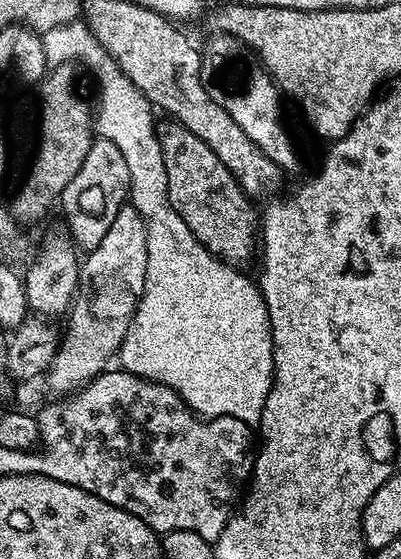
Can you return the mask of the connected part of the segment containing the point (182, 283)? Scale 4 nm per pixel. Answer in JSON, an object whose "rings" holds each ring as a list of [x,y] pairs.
{"rings":[[[77,18],[71,20],[69,24],[62,26],[54,26],[49,32],[43,33],[40,41],[39,51],[44,52],[46,59],[52,63],[52,66],[72,66],[68,64],[81,64],[88,72],[96,75],[96,84],[100,87],[100,101],[94,104],[94,132],[101,140],[112,140],[114,146],[118,146],[118,150],[122,150],[122,158],[126,158],[126,166],[130,169],[130,186],[128,194],[130,203],[140,212],[141,218],[144,219],[146,228],[146,274],[144,293],[137,302],[136,312],[132,316],[129,328],[126,330],[125,338],[121,343],[118,353],[119,367],[125,372],[134,374],[135,376],[143,376],[145,380],[152,380],[156,384],[164,384],[167,388],[172,388],[184,400],[185,404],[201,418],[211,418],[214,416],[233,416],[242,422],[246,422],[250,426],[256,426],[260,423],[260,415],[262,414],[262,406],[266,402],[266,398],[272,389],[272,327],[268,321],[268,307],[260,298],[260,289],[255,283],[252,284],[243,276],[239,267],[231,264],[225,264],[223,260],[210,250],[206,250],[206,246],[202,246],[202,242],[198,242],[198,238],[194,238],[194,234],[190,230],[190,226],[186,226],[186,222],[182,222],[182,218],[178,214],[178,210],[174,210],[174,206],[170,202],[170,190],[168,189],[168,179],[166,178],[166,162],[162,162],[162,146],[160,145],[160,137],[158,135],[158,124],[156,128],[156,120],[152,117],[154,106],[146,97],[136,89],[134,82],[130,82],[130,78],[126,78],[126,74],[117,66],[116,61],[112,59],[108,51],[98,42],[98,38],[94,38],[94,34],[88,29],[87,23],[83,19]]]}

